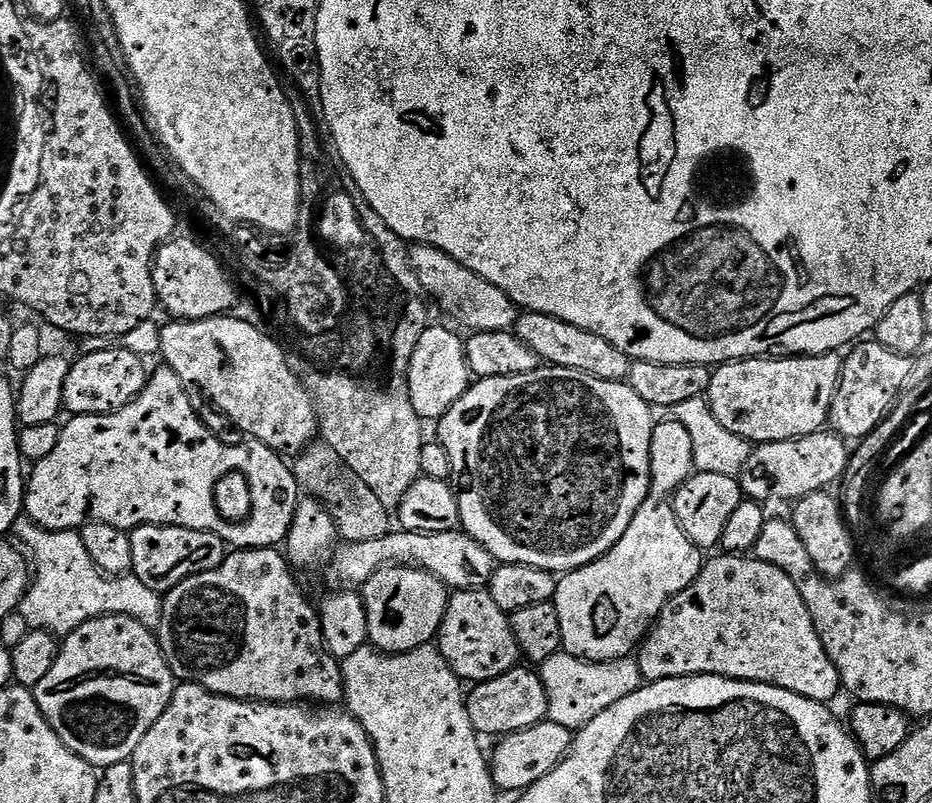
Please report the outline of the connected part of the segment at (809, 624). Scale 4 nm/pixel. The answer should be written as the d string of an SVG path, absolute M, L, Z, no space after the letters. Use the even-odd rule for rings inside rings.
M719 554L713 558L705 559L704 565L700 568L698 578L686 590L682 590L658 614L658 618L648 630L648 635L644 638L644 643L638 649L638 659L640 669L645 681L665 680L666 678L678 678L679 676L725 676L731 680L749 680L755 684L772 684L782 690L790 690L802 698L816 700L819 704L828 704L836 695L841 695L842 685L840 675L830 662L822 642L818 638L818 630L814 630L814 622L810 618L810 610L806 610L806 602L802 602L802 594L798 594L798 586L778 570L778 566L770 566L770 562L762 562L755 558L749 558L744 554Z

